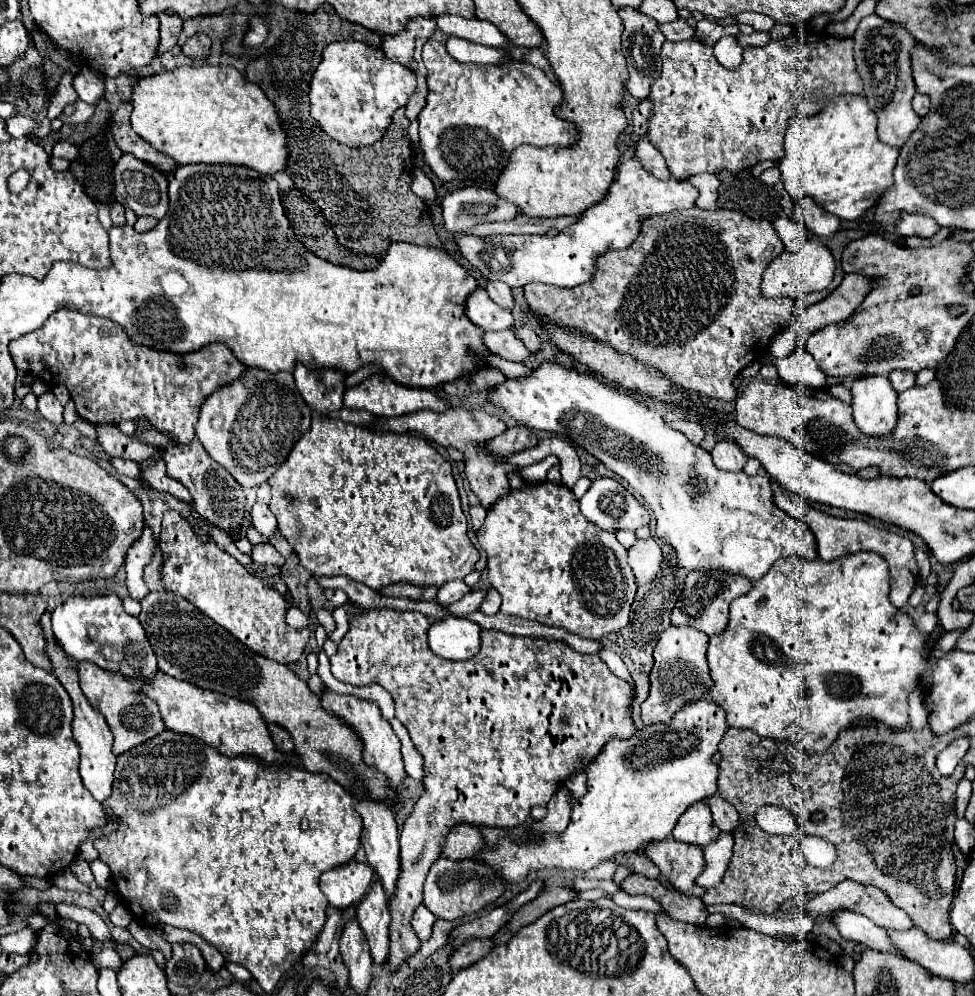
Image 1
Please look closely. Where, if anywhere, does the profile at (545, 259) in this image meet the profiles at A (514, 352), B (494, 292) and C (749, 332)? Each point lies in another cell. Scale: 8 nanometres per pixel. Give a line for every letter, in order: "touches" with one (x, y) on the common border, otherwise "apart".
A: apart
B: touches (500, 280)
C: touches (608, 251)

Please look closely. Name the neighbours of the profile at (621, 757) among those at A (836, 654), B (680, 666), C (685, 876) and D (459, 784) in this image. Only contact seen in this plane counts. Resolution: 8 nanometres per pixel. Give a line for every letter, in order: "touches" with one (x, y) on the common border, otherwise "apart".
A: touches (724, 711)
B: touches (674, 714)
C: touches (661, 839)
D: touches (604, 745)

